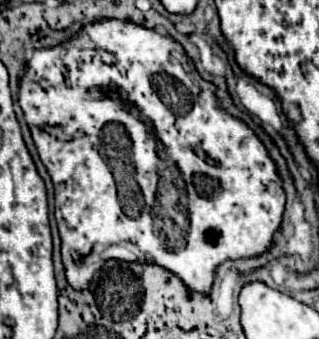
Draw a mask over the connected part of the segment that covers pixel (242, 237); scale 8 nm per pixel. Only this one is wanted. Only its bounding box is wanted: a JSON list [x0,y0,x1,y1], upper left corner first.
[20,19,286,293]

